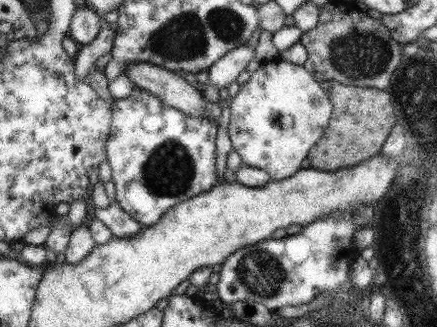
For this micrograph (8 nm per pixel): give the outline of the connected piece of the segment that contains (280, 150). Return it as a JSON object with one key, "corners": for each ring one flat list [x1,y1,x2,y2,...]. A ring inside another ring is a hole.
{"corners":[[286,60,265,61,258,69,250,72,247,81,239,86,229,104,228,137,232,150,239,154,243,164,267,173,271,181,289,178,298,172,301,162,309,154,309,148,323,134,331,116,331,104,319,84,321,82,305,67]]}

